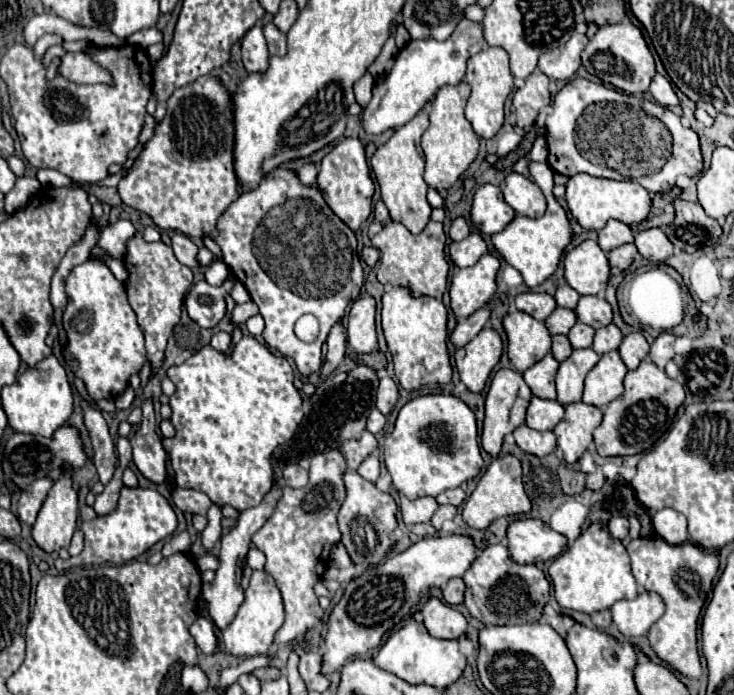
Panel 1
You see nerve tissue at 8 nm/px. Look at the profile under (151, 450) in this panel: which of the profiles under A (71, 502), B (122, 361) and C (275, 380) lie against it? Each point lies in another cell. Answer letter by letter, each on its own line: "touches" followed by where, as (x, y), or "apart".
A: apart
B: apart
C: touches (165, 450)

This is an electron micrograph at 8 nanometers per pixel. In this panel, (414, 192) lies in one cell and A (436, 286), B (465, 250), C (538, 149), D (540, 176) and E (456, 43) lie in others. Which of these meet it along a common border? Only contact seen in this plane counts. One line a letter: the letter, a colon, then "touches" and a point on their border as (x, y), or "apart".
A: touches (408, 229)
B: apart
C: apart
D: apart
E: touches (411, 119)

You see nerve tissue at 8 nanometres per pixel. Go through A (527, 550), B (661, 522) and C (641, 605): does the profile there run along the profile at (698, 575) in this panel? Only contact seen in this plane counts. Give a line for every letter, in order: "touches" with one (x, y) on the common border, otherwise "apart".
A: apart
B: touches (668, 542)
C: touches (664, 607)

